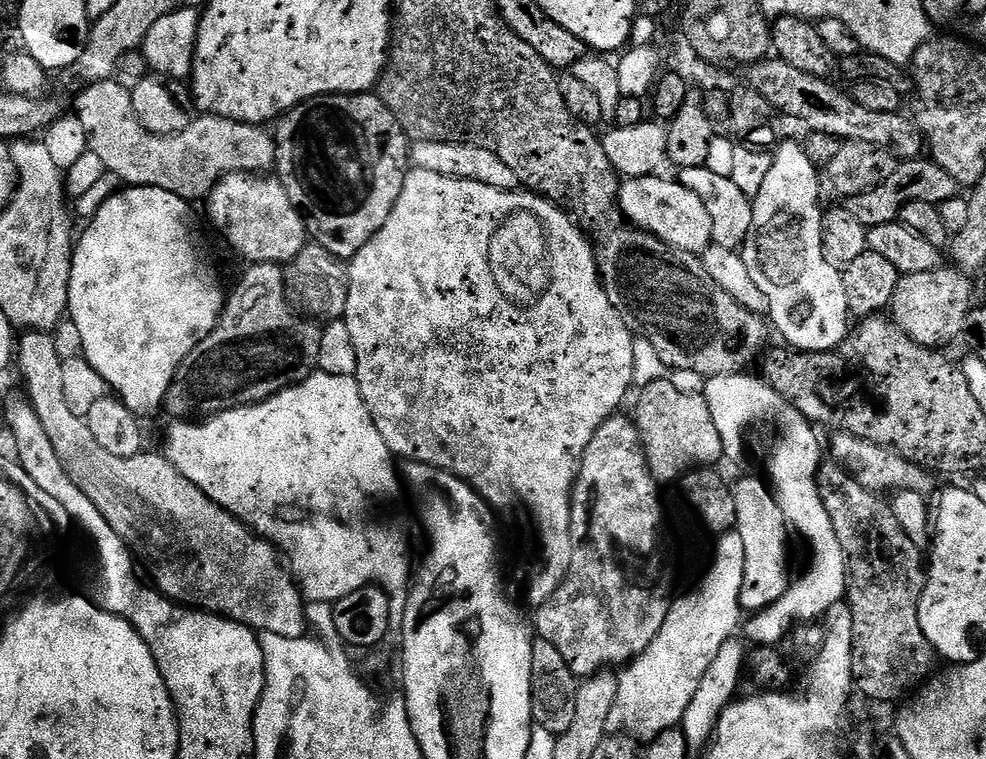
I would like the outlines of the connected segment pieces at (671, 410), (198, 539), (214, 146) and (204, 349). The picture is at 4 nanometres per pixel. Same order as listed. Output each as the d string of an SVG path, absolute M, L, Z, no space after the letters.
M666 378L643 385L639 391L634 423L640 431L648 469L657 485L665 486L686 475L691 468L704 468L722 460L722 438L714 427L714 417L710 415L710 406L706 406L703 395L678 390L678 386L670 386Z
M25 331L21 336L24 337L21 340L19 337L18 340L18 368L20 364L20 376L24 379L23 391L27 399L32 401L34 410L57 451L59 462L66 474L70 474L74 486L78 486L78 490L82 490L82 494L86 494L86 498L90 498L90 502L98 506L102 515L112 523L113 530L120 533L124 543L138 557L139 563L148 567L147 579L156 591L186 608L210 612L244 624L257 634L269 632L291 640L301 639L305 635L306 604L277 549L257 536L239 518L218 506L218 502L211 500L202 490L198 490L198 486L187 480L168 461L167 456L155 456L149 450L144 450L139 456L118 458L115 454L109 454L103 446L98 446L98 442L94 442L94 434L90 434L87 419L70 414L70 409L62 398L64 360L56 349L55 342L51 340L52 336L47 331Z
M115 78L89 84L77 92L80 93L74 114L86 130L88 150L102 158L105 172L114 173L121 185L170 190L170 194L178 194L183 200L197 202L208 197L228 172L264 174L275 165L273 133L259 124L200 114L186 130L173 136L159 136L146 131L138 122L131 91L118 86Z
M249 263L247 267L248 269L245 270L244 277L237 282L236 289L233 292L231 289L227 293L224 301L224 312L220 315L220 320L214 326L214 330L210 330L210 334L206 338L202 338L202 342L198 342L198 346L194 346L194 350L190 350L190 354L186 354L182 366L178 366L178 370L170 382L170 390L164 395L164 408L170 415L176 416L172 418L175 418L177 421L196 422L201 418L214 416L217 412L224 412L228 408L240 408L244 404L257 404L270 396L276 396L284 388L302 383L307 376L311 376L313 372L317 371L318 350L322 346L321 325L307 316L301 316L293 308L292 303L288 301L286 286L284 285L284 268L279 264L253 263Z

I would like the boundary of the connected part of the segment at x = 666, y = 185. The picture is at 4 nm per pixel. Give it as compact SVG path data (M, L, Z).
M660 174L634 176L621 183L618 207L624 213L624 219L670 246L687 252L703 253L712 243L712 223L710 214L706 214L706 206L702 206L702 200L686 190L679 179L663 180L662 177Z

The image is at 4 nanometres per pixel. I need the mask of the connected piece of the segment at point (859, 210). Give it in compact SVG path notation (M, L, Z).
M921 158L897 163L896 172L890 174L886 182L874 186L869 192L847 197L842 206L850 210L850 214L854 214L854 218L858 218L864 228L869 229L893 223L899 217L902 206L906 206L906 202L930 202L939 206L957 194L956 180L950 178L950 174L946 174L946 170L942 170L942 166L935 164L932 159Z

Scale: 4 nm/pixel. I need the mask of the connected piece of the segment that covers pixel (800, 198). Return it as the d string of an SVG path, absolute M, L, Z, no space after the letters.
M788 140L785 142L784 145L781 146L777 152L774 152L772 156L772 165L770 166L770 172L766 174L766 178L762 181L762 190L758 190L758 194L752 200L752 221L750 222L750 234L744 240L744 247L739 249L739 254L742 259L746 262L746 271L750 274L750 278L754 282L754 286L758 286L758 290L762 290L762 294L766 294L766 302L768 303L768 311L767 315L770 317L772 316L771 323L774 325L776 323L776 328L778 331L784 335L783 343L785 345L791 346L793 349L802 351L802 352L830 352L833 348L837 348L838 345L843 342L844 337L848 335L850 331L850 323L848 324L848 320L850 321L850 313L848 311L848 307L846 306L846 290L844 289L844 278L843 275L835 268L834 266L830 266L830 262L826 262L826 258L824 257L824 251L822 250L822 218L824 217L824 212L822 211L822 207L820 208L820 180L822 184L822 176L821 173L818 171L815 164L810 162L810 158L806 158L806 154L804 153L804 145L803 143L797 142L796 144L792 140Z

